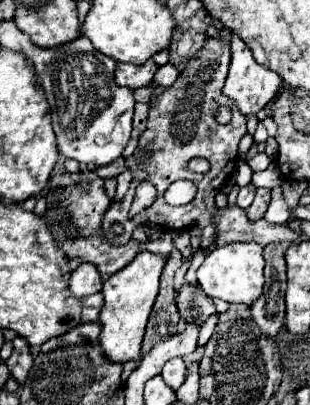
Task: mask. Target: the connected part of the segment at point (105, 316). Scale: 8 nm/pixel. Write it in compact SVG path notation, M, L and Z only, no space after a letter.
M141 251L125 269L117 271L103 283L103 295L105 305L99 315L101 329L101 345L105 349L105 355L111 361L135 361L141 359L141 341L145 333L145 325L149 319L149 313L153 309L153 303L159 293L159 277L163 273L163 267L167 263L169 255L155 255L149 251Z

